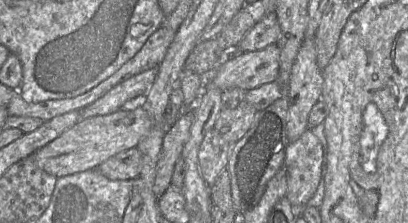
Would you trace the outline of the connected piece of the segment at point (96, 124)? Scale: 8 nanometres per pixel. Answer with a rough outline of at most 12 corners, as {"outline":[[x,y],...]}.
{"outline":[[144,107],[81,120],[29,158],[56,178],[136,148]]}

